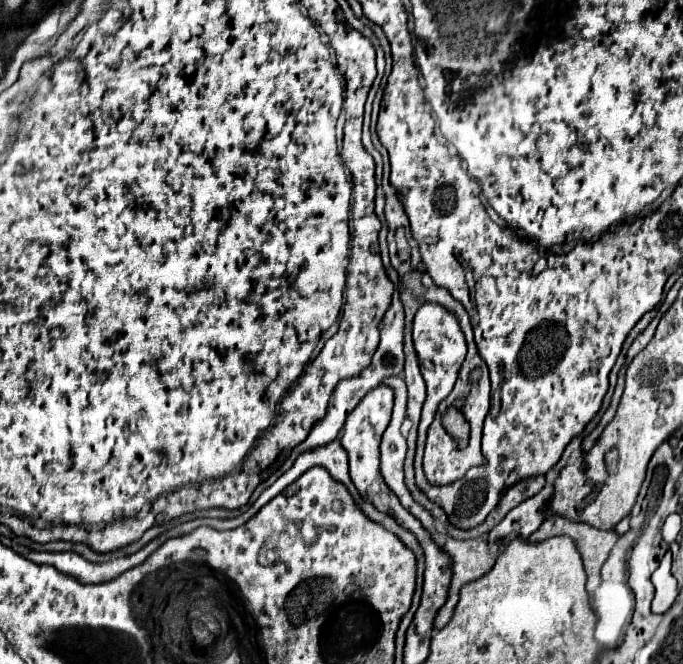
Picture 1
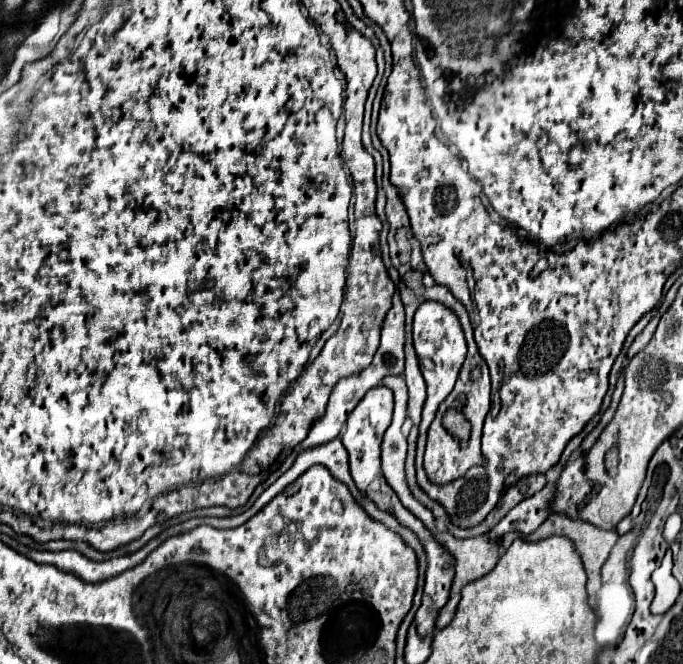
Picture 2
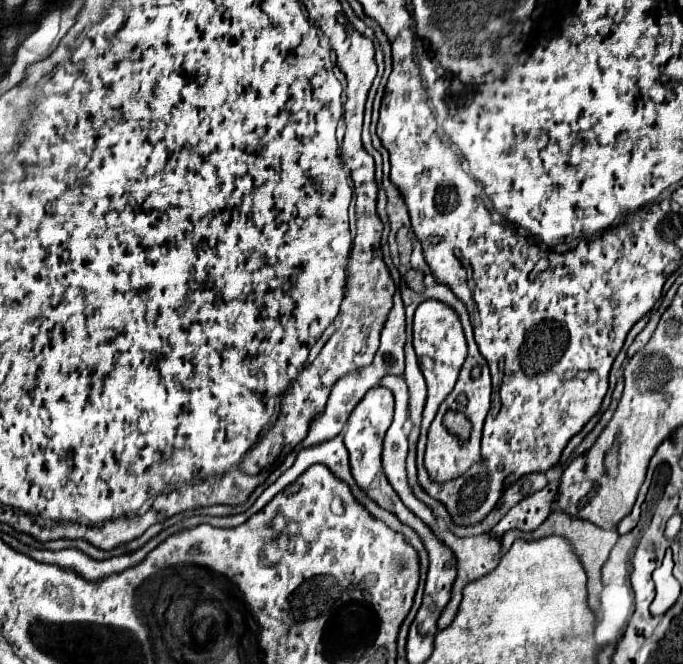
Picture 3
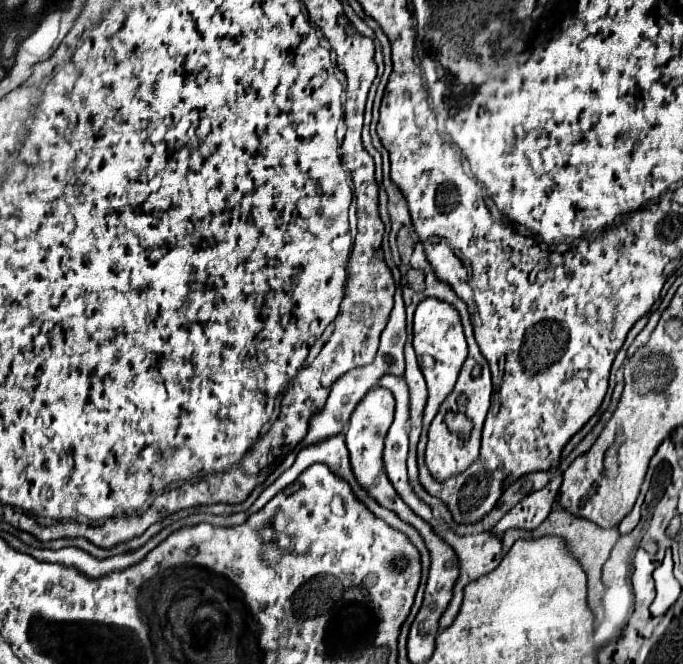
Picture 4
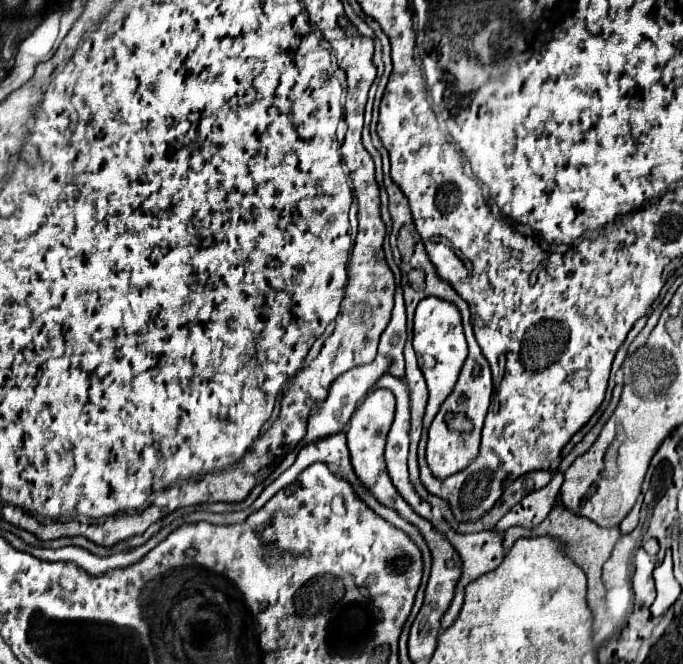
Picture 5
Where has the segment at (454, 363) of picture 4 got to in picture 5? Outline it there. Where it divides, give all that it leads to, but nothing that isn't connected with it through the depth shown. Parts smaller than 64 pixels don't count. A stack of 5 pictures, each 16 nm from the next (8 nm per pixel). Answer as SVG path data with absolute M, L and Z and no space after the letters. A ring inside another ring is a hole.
M428 296L418 304L416 316L414 316L414 350L418 356L418 366L426 378L428 392L430 392L426 412L428 412L428 408L432 408L434 416L436 416L442 402L452 392L452 388L458 380L460 368L468 354L460 312L454 304L448 304L446 300L440 300L436 296Z

